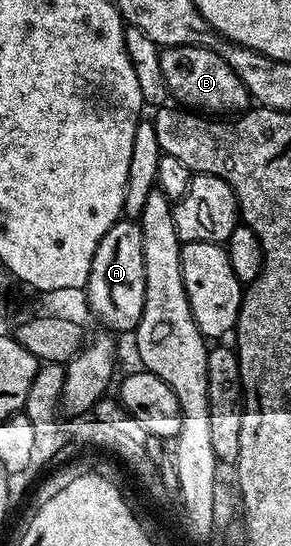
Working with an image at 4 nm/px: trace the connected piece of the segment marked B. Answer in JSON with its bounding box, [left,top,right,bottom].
[159,44,249,114]

